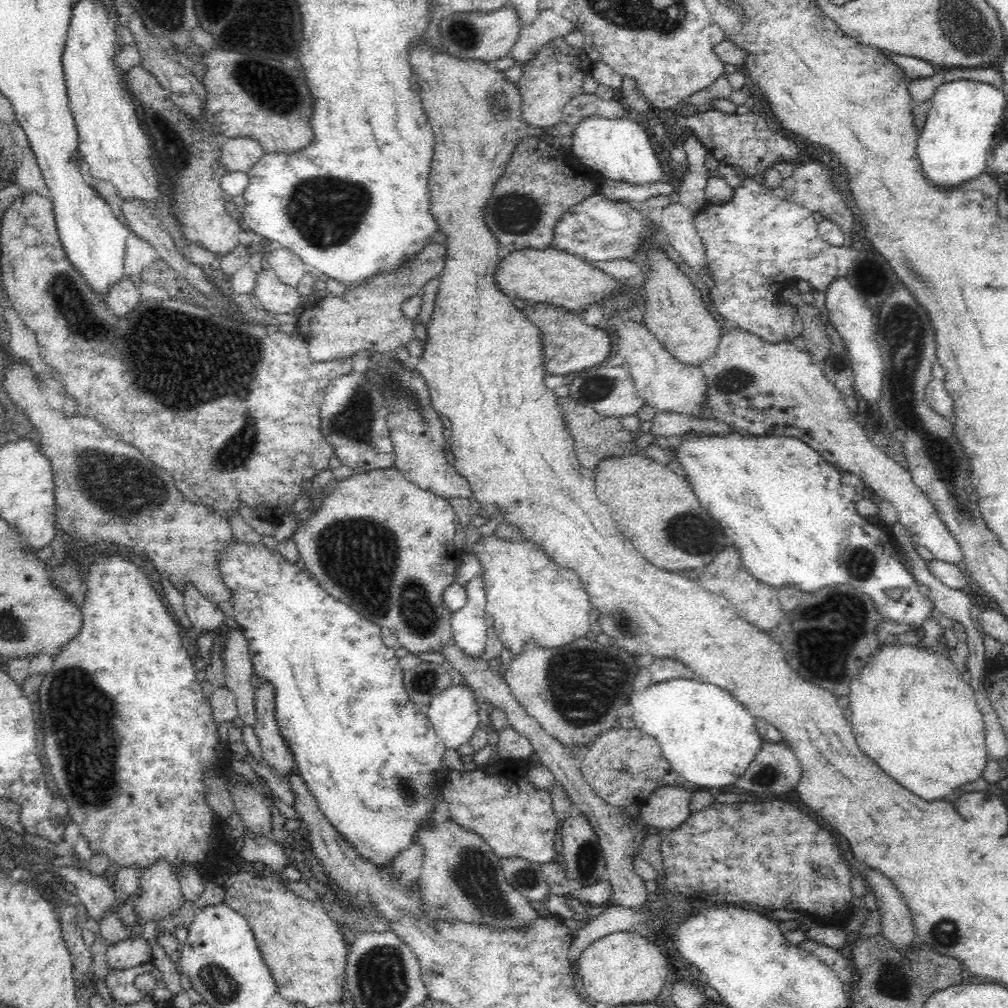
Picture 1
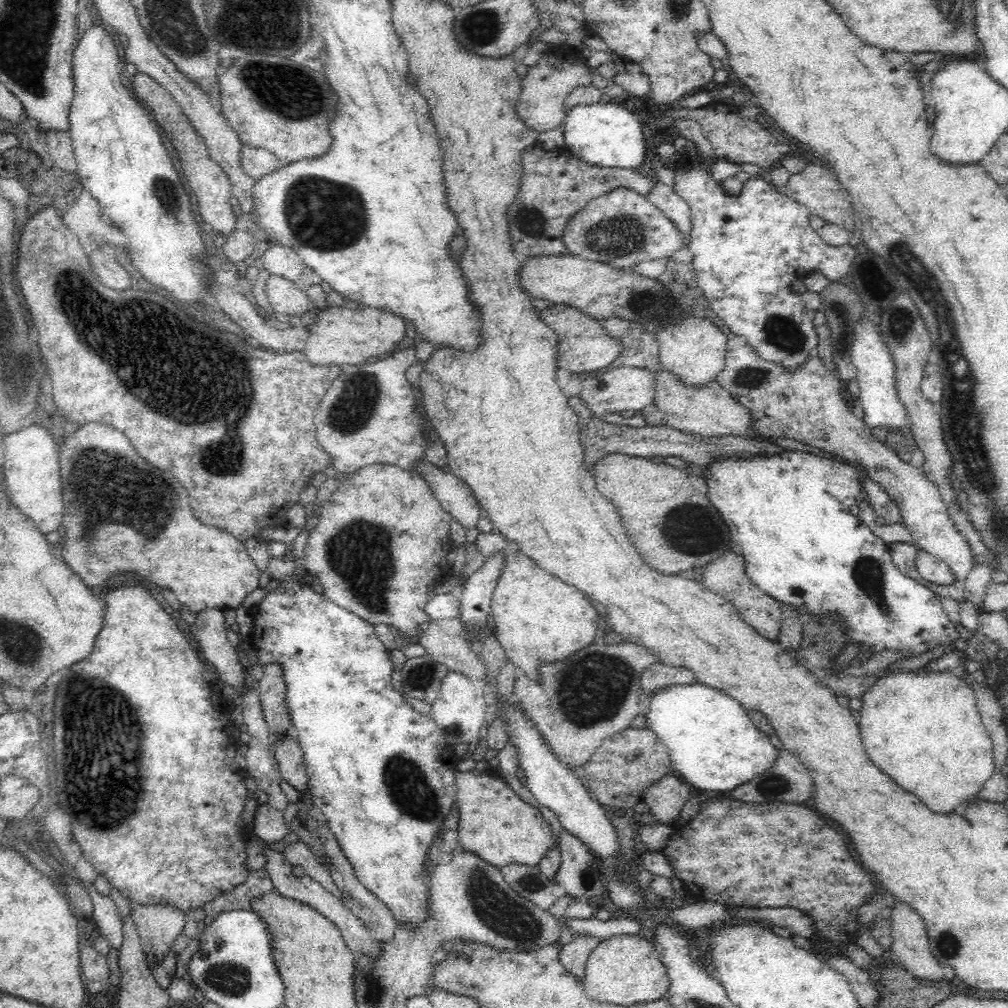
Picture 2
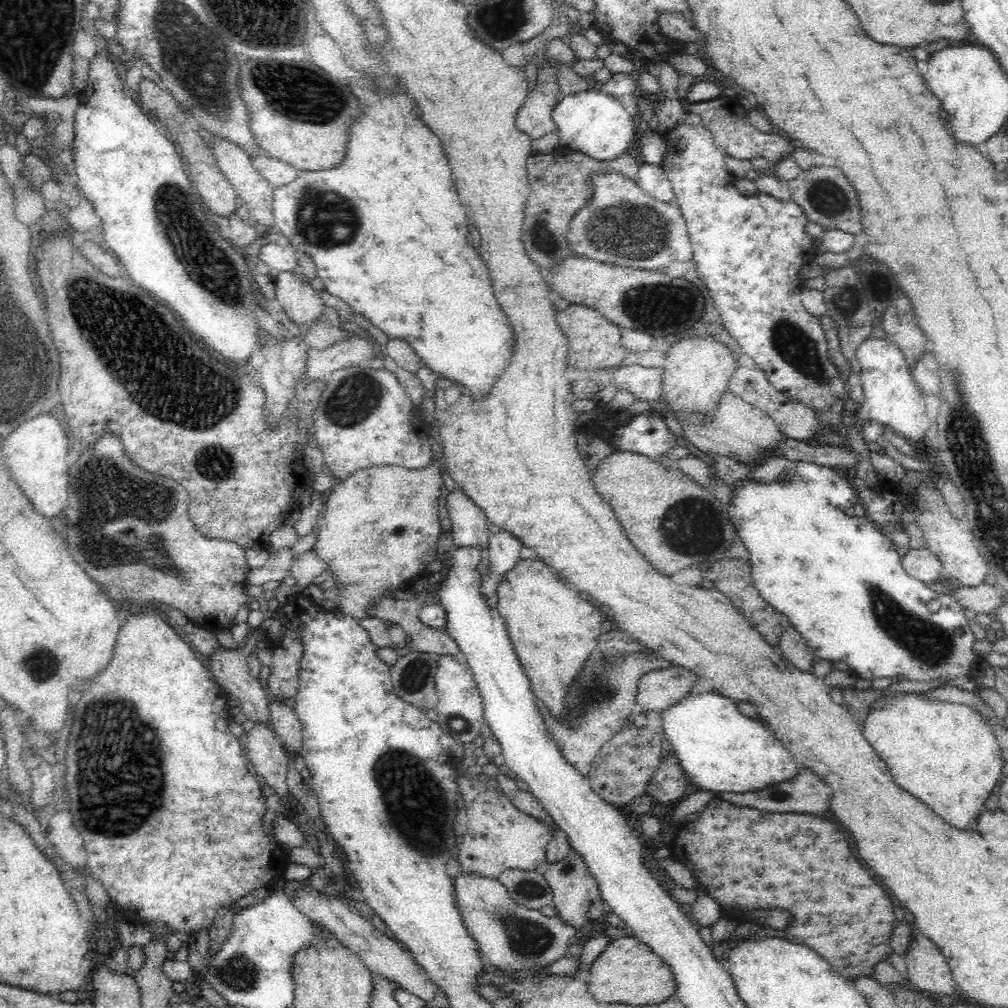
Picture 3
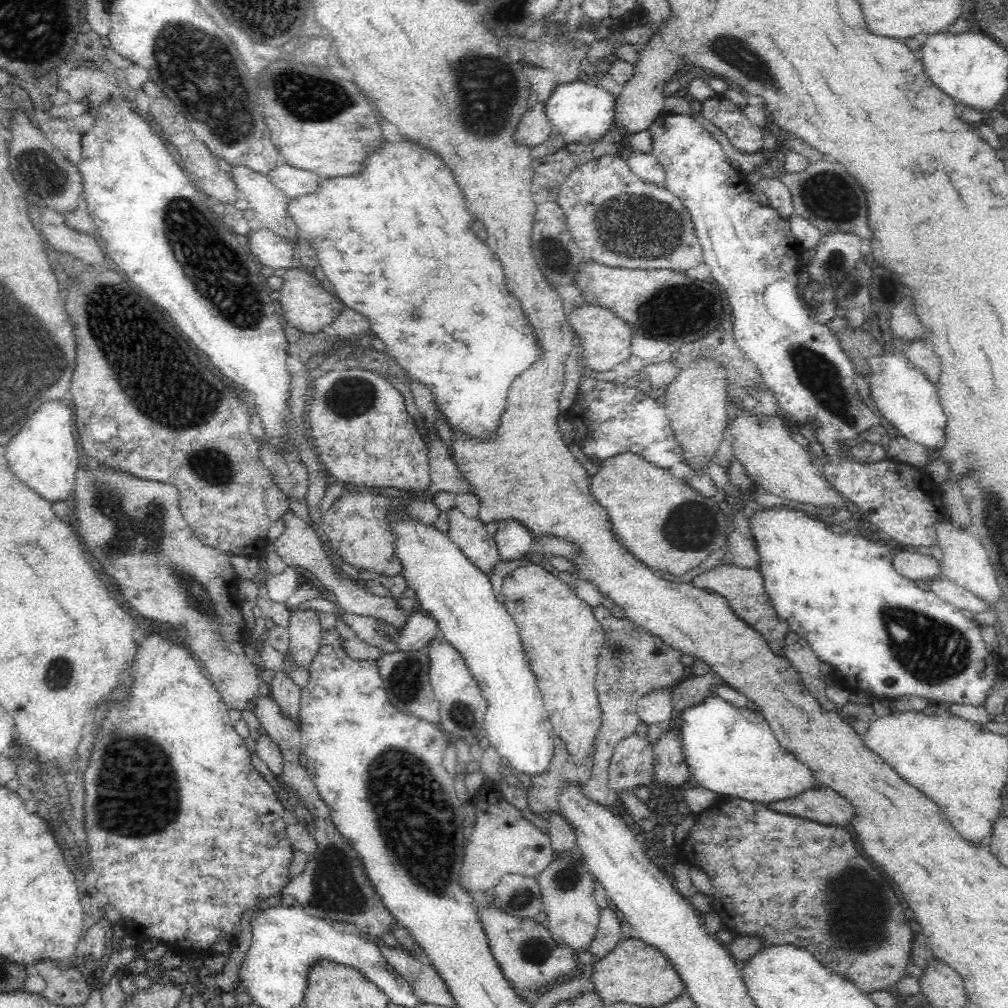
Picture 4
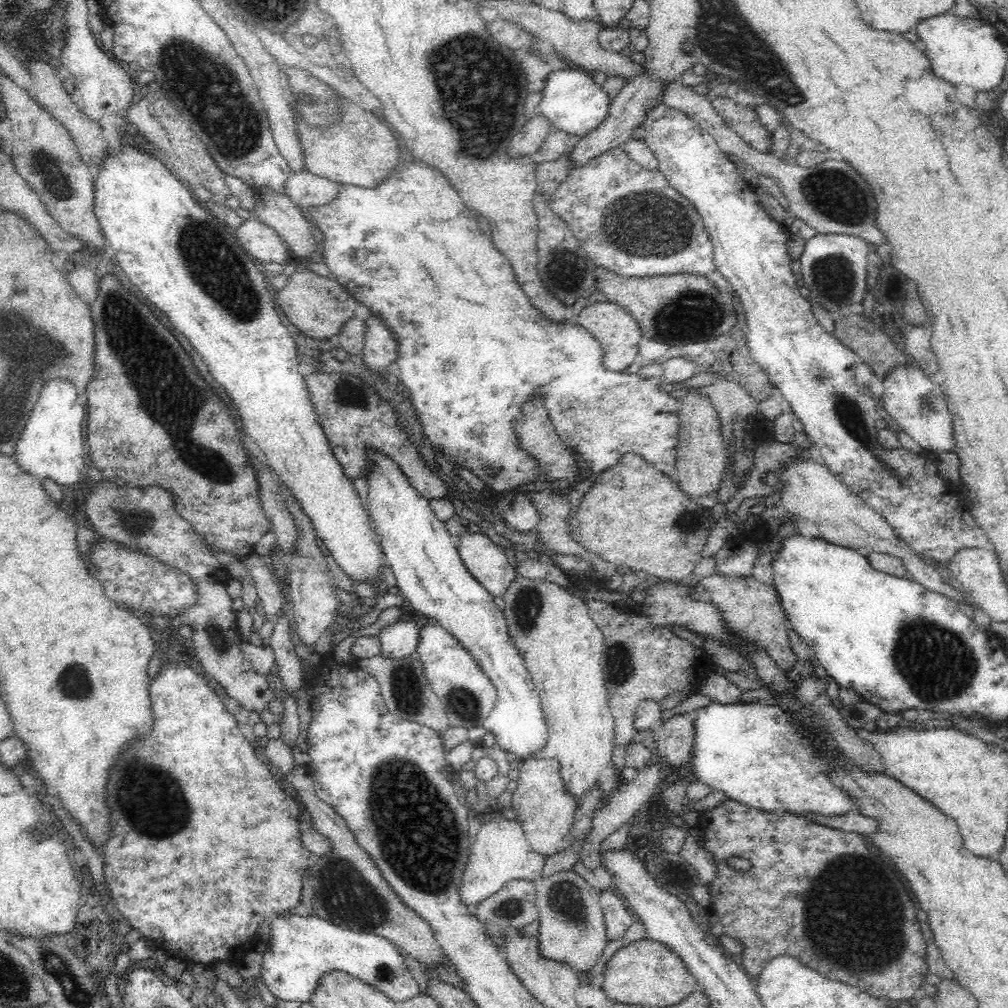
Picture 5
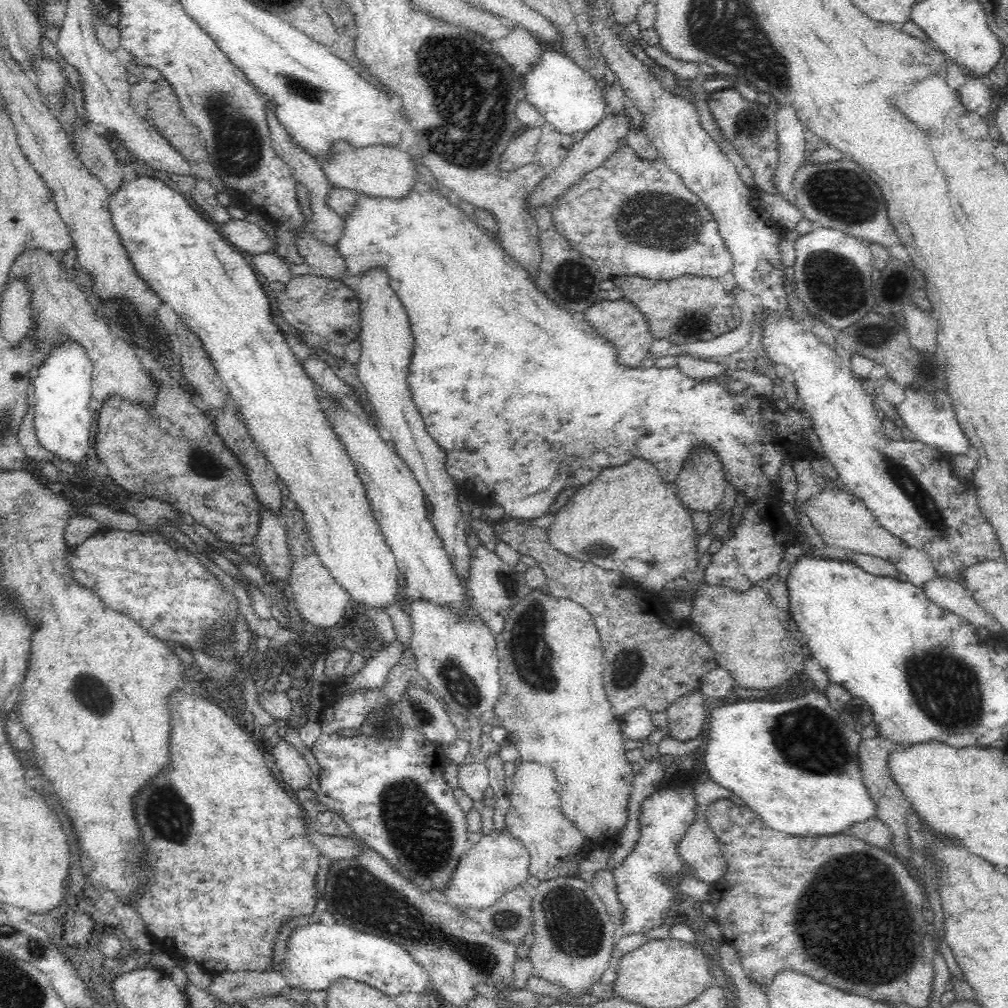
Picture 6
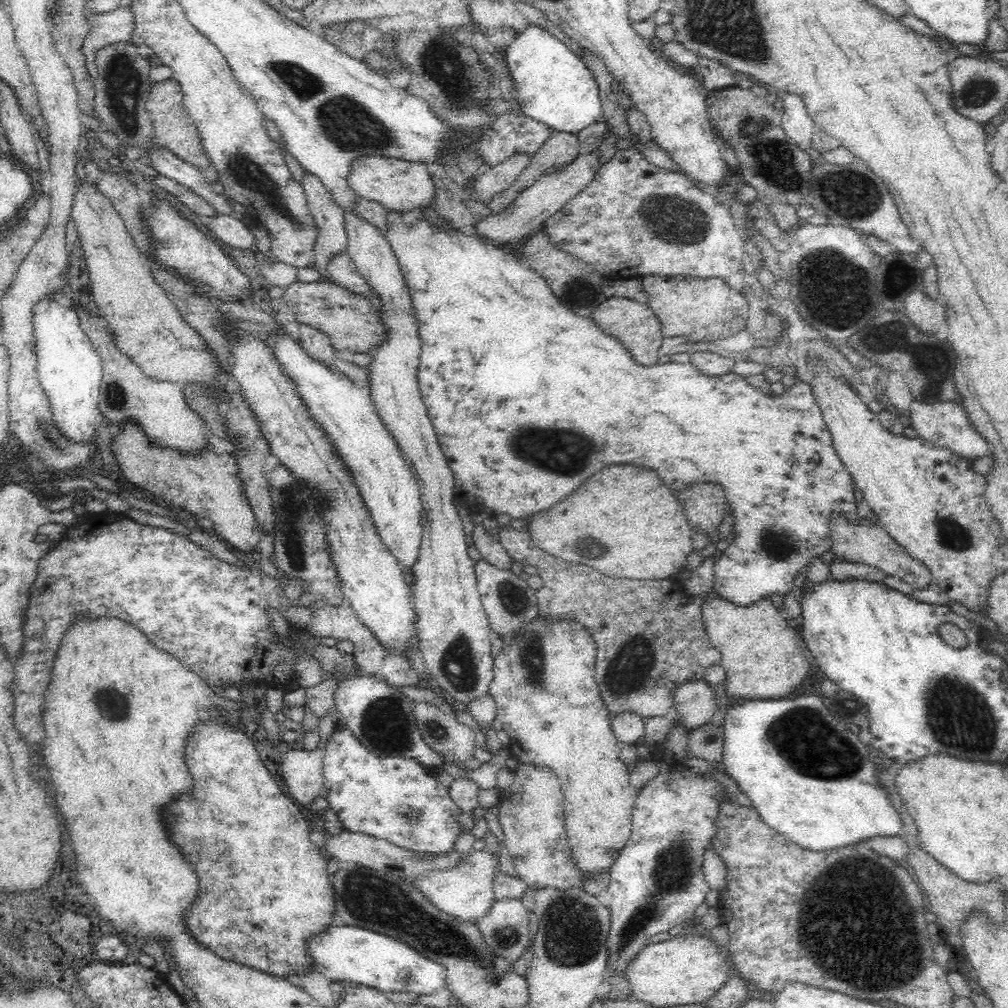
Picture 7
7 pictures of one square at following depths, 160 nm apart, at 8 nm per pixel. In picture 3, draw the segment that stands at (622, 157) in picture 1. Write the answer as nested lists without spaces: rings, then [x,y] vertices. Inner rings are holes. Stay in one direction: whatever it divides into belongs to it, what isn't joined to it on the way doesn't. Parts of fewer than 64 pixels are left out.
[[[586,90],[559,98],[552,108],[552,120],[562,147],[580,152],[590,159],[608,161],[626,155],[632,139],[636,139],[630,114],[616,97],[598,90]]]

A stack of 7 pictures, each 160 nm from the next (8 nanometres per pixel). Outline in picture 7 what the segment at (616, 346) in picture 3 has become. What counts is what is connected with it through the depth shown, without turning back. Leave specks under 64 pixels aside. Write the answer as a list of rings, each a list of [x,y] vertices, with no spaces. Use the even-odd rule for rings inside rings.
[[[618,296],[607,298],[594,309],[592,319],[602,329],[602,332],[617,338],[638,364],[658,364],[658,359],[662,354],[662,340],[666,336],[663,335],[661,322],[656,313],[641,299],[634,301]]]

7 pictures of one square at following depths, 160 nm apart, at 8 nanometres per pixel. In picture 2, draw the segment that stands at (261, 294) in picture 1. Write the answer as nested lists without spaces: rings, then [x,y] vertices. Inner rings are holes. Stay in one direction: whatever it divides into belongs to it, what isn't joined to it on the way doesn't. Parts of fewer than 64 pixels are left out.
[[[270,275],[265,288],[270,310],[288,315],[295,322],[314,306],[299,282],[292,282],[283,276]]]

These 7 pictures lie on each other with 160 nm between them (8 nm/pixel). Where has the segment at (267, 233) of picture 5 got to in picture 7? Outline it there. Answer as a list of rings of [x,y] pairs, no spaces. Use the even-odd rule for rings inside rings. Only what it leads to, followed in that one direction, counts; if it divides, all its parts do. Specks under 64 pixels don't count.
[[[214,214],[201,218],[207,233],[215,240],[222,240],[232,248],[253,249],[254,235],[242,221],[232,215]]]

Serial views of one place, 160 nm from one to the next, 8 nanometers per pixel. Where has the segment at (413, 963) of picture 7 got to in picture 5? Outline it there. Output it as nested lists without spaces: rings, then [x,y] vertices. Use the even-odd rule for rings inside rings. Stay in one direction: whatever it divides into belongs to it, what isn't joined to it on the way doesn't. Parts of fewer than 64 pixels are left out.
[[[288,913],[276,914],[270,922],[271,937],[267,946],[267,952],[261,964],[260,974],[268,985],[268,990],[274,997],[280,1000],[306,1003],[322,982],[322,976],[330,972],[344,972],[349,976],[362,980],[383,994],[386,994],[395,1004],[401,1004],[411,997],[419,996],[419,985],[408,970],[404,957],[399,947],[393,942],[367,932],[354,932],[348,928],[342,928],[330,921],[324,920],[312,913],[308,916],[290,915]]]

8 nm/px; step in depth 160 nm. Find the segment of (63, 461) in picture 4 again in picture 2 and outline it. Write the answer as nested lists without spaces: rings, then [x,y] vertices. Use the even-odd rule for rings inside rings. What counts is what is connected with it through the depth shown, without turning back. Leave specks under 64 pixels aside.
[[[28,421],[20,432],[4,438],[4,493],[14,507],[36,522],[44,534],[56,531],[61,525],[65,510],[61,485],[60,447],[49,430],[42,424]]]

